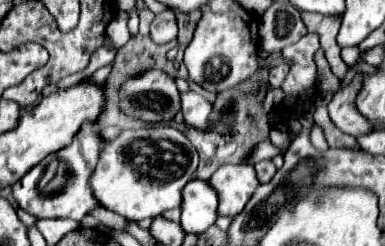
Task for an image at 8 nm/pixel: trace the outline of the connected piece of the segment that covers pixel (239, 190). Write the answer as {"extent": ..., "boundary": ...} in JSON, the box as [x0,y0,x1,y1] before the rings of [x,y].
{"extent":[210,164,260,216],"boundary":[[[226,164],[220,166],[214,176],[210,178],[210,184],[220,194],[220,216],[234,216],[240,214],[250,200],[250,194],[260,186],[260,180],[256,178],[256,170],[252,164]]]}

